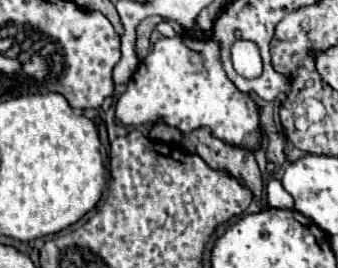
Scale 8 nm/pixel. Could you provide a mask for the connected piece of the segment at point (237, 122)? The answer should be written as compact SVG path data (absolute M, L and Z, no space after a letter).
M176 35L172 39L162 37L146 59L138 65L136 73L128 81L126 91L118 97L116 119L124 125L154 125L166 123L182 133L208 127L212 135L226 145L256 153L262 149L260 111L250 93L242 93L226 77L220 61L220 43L198 41L198 49L190 45L190 37Z

